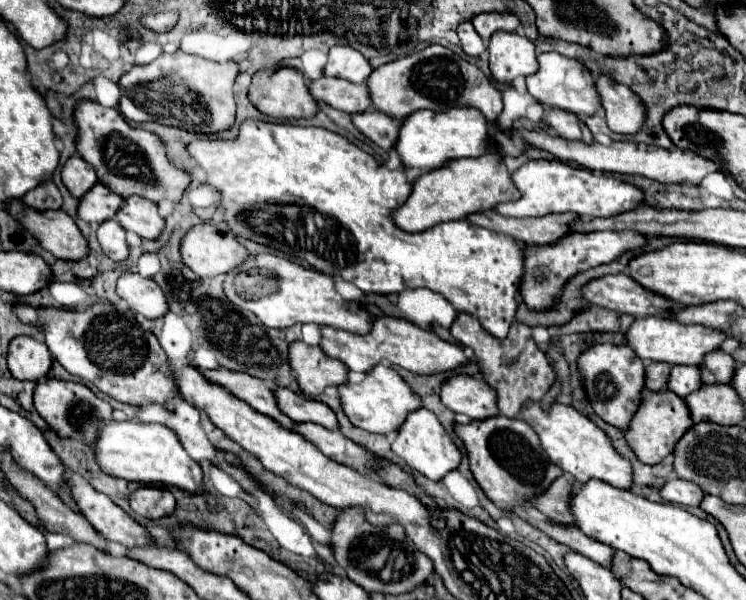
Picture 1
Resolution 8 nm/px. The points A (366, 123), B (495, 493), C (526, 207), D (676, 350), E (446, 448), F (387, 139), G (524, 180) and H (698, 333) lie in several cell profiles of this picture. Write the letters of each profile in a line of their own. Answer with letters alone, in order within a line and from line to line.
A F
B
C G
D H
E

